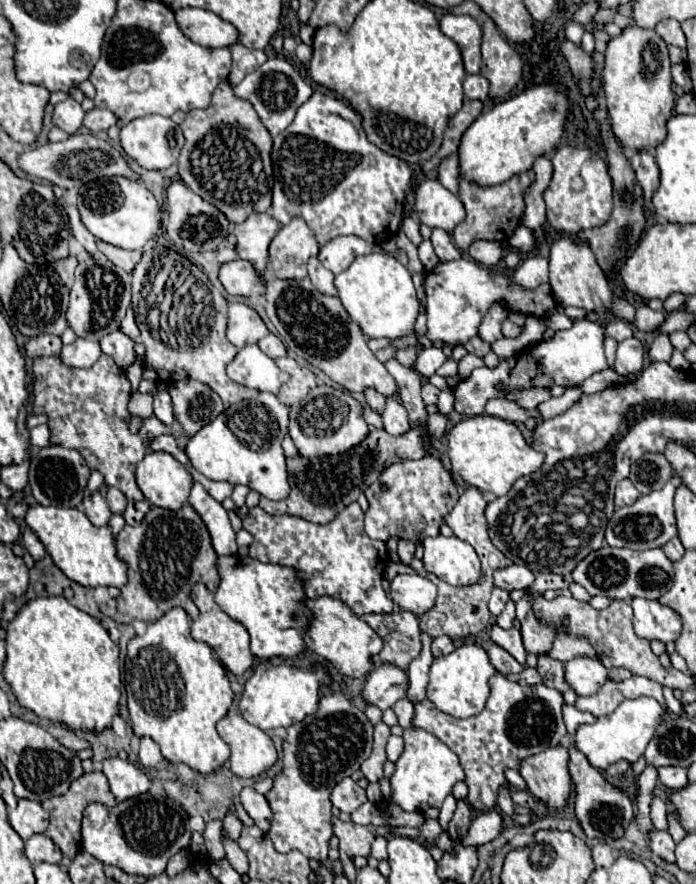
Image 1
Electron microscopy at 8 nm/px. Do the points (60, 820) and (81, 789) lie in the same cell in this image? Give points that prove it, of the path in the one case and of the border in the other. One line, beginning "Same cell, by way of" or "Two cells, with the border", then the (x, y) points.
Same cell, by way of (78, 798)

